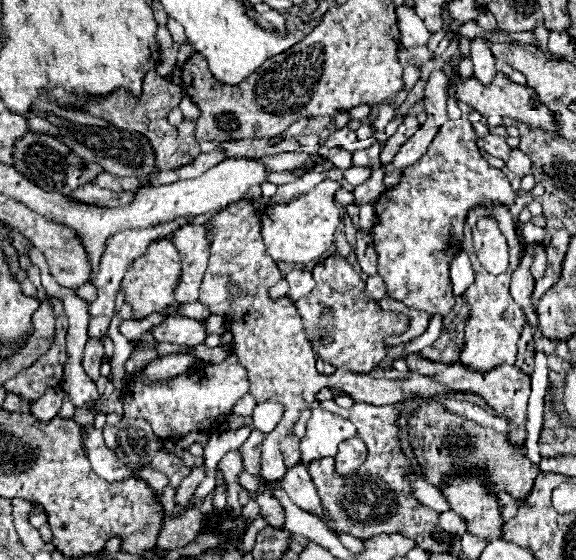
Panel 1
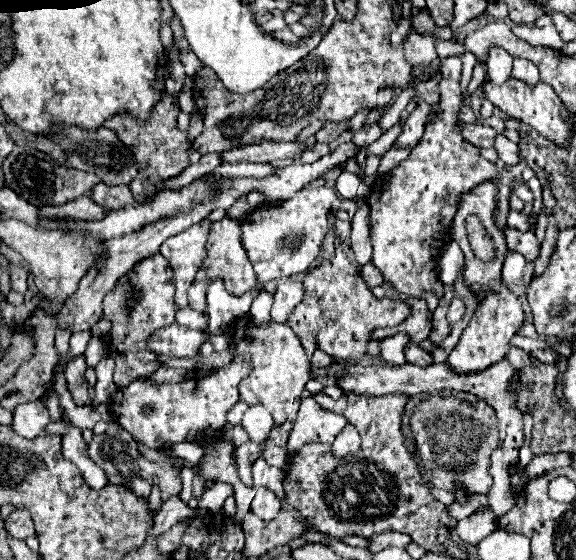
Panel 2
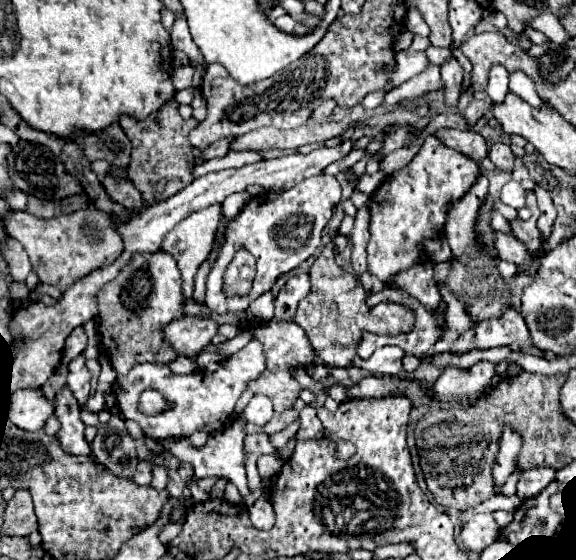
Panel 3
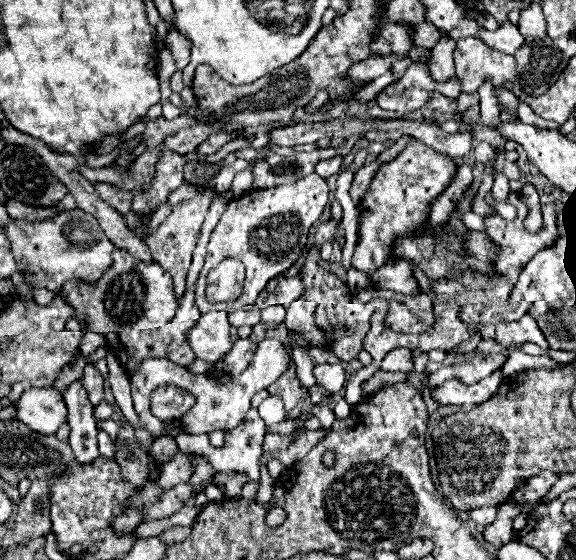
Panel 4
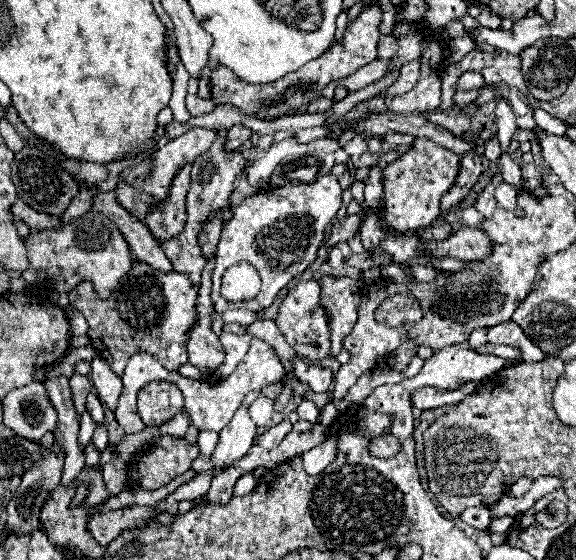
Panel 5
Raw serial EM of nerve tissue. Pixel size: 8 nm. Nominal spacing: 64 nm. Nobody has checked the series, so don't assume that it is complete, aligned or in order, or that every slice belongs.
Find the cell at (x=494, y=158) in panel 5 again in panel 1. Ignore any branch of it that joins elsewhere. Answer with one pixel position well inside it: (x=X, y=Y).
(x=519, y=163)

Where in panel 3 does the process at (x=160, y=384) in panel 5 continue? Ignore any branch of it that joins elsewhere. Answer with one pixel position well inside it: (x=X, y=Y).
(x=151, y=403)

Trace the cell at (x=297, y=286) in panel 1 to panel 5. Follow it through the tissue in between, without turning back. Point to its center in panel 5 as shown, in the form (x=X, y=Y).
(x=300, y=319)

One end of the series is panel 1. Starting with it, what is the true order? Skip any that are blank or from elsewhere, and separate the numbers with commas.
1, 2, 3, 4, 5

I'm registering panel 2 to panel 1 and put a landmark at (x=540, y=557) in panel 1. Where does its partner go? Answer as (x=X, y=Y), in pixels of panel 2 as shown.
(x=533, y=547)

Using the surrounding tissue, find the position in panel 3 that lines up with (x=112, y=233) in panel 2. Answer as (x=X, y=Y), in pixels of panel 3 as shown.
(x=115, y=223)

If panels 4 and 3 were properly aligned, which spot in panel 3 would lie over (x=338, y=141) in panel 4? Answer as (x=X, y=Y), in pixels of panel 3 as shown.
(x=351, y=141)

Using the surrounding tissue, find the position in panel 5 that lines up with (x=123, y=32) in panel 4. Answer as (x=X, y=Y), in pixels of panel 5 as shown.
(x=136, y=32)

